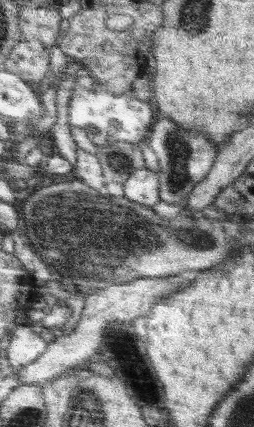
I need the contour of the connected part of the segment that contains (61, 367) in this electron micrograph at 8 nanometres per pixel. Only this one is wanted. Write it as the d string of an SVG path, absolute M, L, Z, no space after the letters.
M183 273L174 276L139 278L132 282L111 284L93 291L87 295L73 331L49 342L45 351L33 363L29 363L21 371L17 371L16 375L19 376L22 385L35 384L41 387L45 382L54 380L67 371L85 367L98 355L100 345L105 339L106 329L111 327L112 323L125 325L134 323L138 317L148 317L148 313L154 309L154 305L162 297L168 297L168 295L180 291L182 287L190 285L192 281L194 281L193 274Z

